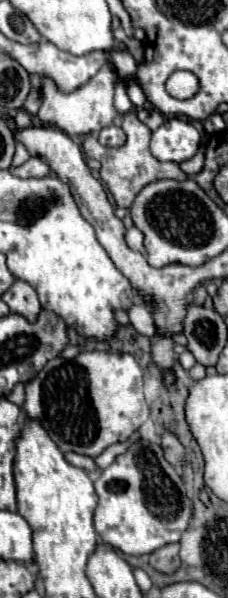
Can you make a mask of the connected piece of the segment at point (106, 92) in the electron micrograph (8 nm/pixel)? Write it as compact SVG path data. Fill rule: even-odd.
M104 64L96 76L92 76L84 86L76 88L74 92L62 92L58 86L48 78L42 76L42 106L38 110L38 118L44 124L52 124L66 134L92 134L98 132L106 126L110 126L118 118L118 110L114 108L114 82L116 82L116 72Z

